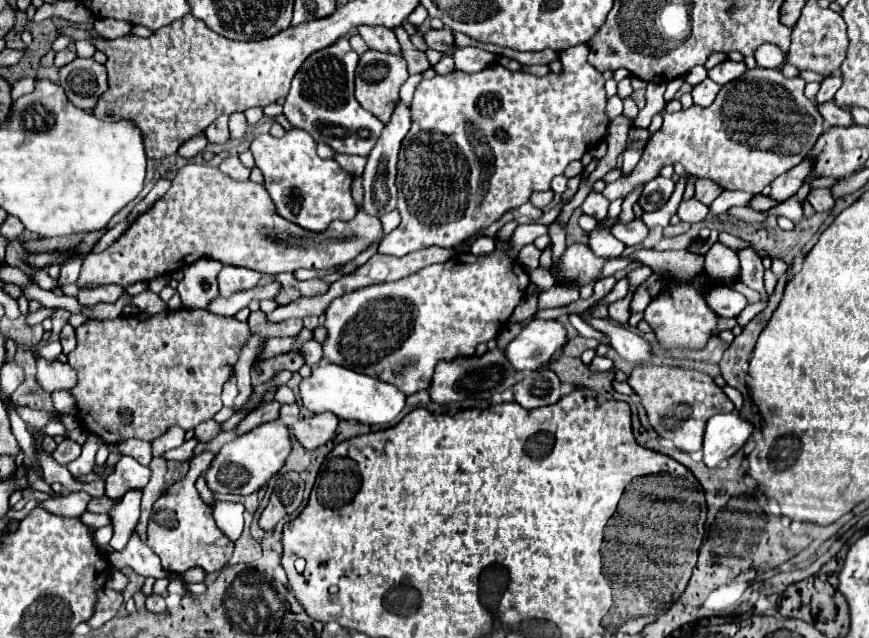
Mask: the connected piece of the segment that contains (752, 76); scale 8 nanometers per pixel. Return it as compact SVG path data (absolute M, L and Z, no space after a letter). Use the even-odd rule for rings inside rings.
M753 68L753 70L747 70L741 78L725 84L711 106L703 108L693 104L687 110L679 110L675 114L663 114L665 122L657 132L651 134L635 170L607 184L607 188L603 190L603 196L607 200L627 198L637 186L645 186L649 180L657 178L661 168L673 166L673 164L681 164L695 178L713 180L723 190L745 190L751 194L759 194L777 176L801 164L805 154L809 154L809 150L813 148L813 142L817 142L823 130L823 118L817 112L815 104L805 98L803 88L805 88L805 82L801 78L787 80L779 70Z

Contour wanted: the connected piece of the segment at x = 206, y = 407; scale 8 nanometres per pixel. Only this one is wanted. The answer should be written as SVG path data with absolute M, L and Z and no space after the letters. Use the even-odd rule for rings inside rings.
M181 308L181 310L175 310L175 312L161 312L161 314L139 312L135 316L119 316L115 320L87 320L79 328L75 328L75 332L77 332L77 348L67 358L69 358L69 364L77 370L77 376L79 376L77 386L71 390L71 394L77 398L77 406L79 406L77 418L85 422L85 428L91 434L103 438L107 444L117 444L117 442L127 440L127 438L153 442L155 438L165 434L171 426L181 426L187 432L187 430L193 430L197 424L201 424L205 420L211 420L223 408L223 402L221 402L223 382L227 382L227 378L233 374L233 366L235 366L235 362L241 354L241 348L251 338L247 322L239 322L237 318L217 316L217 314L211 314L209 310L187 310L187 308Z

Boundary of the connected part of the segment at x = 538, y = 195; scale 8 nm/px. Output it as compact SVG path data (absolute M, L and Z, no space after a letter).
M549 190L549 192L535 192L535 194L531 194L531 198L529 198L529 202L535 206L535 208L545 208L545 206L549 206L549 202L553 200L553 190Z

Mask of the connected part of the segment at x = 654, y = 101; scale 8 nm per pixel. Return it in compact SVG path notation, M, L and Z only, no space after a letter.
M648 83L646 87L646 105L637 120L635 120L635 126L639 128L647 128L651 124L651 118L655 114L659 114L661 110L665 110L665 100L663 100L663 92L666 91L666 84L661 83Z

